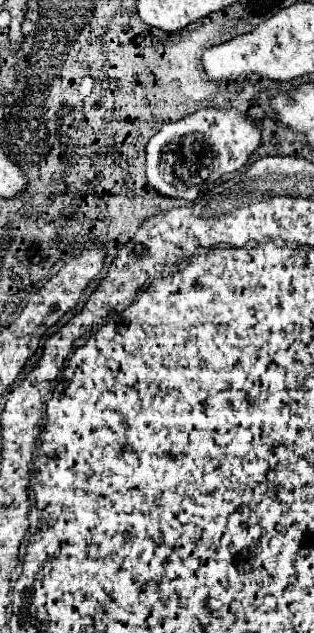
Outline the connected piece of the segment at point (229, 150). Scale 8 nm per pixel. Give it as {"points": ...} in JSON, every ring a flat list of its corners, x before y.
{"points":[[213,107,199,109,185,119,163,125,161,131,151,137,147,145,147,181,155,191,159,191,159,195,195,201,201,193,209,191,217,181,243,169,249,157,261,147,261,143,263,139,259,125,245,113,239,113,237,109,213,109]]}

